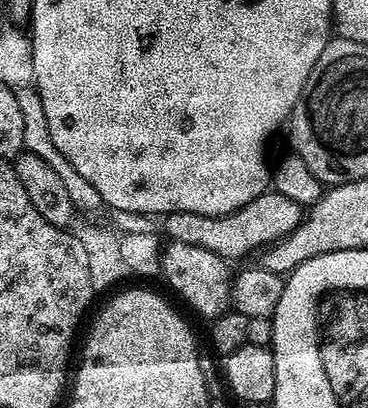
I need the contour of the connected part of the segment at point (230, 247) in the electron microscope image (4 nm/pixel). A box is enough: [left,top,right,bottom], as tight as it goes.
[162,191,302,259]

